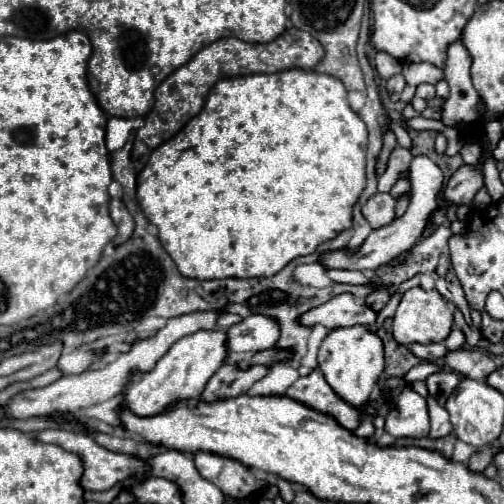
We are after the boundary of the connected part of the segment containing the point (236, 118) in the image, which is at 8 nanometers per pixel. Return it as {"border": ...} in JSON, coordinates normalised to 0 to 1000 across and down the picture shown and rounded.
{"border":[[[565,137],[538,149],[482,149],[438,157],[415,185],[403,216],[387,228],[347,272],[315,288],[292,331],[272,359],[272,395],[296,435],[315,454],[315,478],[343,510],[355,542],[383,554],[442,554],[442,550],[538,550],[554,542],[577,514],[621,502],[637,482],[665,474],[677,458],[696,450],[696,419],[716,379],[724,375],[724,300],[728,300],[728,252],[716,232],[688,204],[685,169],[649,145],[625,145],[605,137]]]}

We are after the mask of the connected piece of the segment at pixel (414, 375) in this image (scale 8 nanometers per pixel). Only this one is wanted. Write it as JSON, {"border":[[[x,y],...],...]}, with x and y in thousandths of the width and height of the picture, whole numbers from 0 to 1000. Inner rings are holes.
{"border":[[[831,720],[812,740],[804,740],[804,752],[808,752],[808,760],[819,760],[827,752],[847,752],[851,744],[871,740],[871,736],[875,736],[875,724],[867,724],[867,720]]]}

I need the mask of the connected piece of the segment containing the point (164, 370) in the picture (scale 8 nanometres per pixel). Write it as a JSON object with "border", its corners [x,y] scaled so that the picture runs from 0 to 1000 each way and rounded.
{"border":[[[399,653],[391,661],[379,661],[363,673],[355,673],[315,716],[296,740],[272,744],[260,764],[248,776],[244,804],[256,808],[268,823],[300,823],[300,819],[319,819],[335,804],[359,792],[395,792],[403,780],[411,756],[419,744],[442,724],[450,712],[454,692],[450,692],[450,661],[438,653]]]}

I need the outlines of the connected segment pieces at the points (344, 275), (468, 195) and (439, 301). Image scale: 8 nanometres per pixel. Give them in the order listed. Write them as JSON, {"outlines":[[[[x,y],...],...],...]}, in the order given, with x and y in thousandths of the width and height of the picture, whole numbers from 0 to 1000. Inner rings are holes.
{"outlines":[[[[649,534],[649,546],[669,562],[696,562],[696,565],[720,565],[732,558],[732,550],[716,538],[700,534]]],[[[919,327],[883,367],[879,391],[883,399],[903,407],[927,407],[938,399],[946,379],[958,375],[958,367],[962,367],[958,339],[942,327]]],[[[835,569],[812,573],[800,585],[780,629],[780,669],[796,685],[875,681],[895,661],[895,649],[899,649],[899,621],[891,613],[891,601],[879,593],[879,585],[867,573],[855,577],[843,577]]]]}

